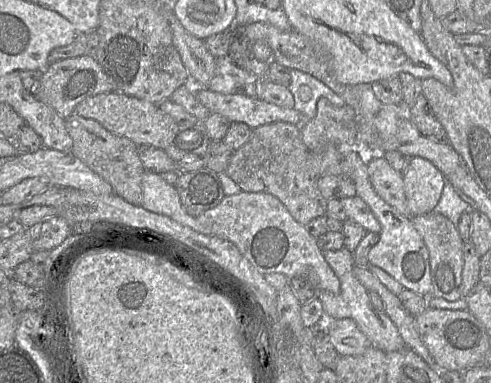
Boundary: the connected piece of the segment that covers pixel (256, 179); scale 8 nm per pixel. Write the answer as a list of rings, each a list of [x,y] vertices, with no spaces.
[[[274,122],[253,129],[247,143],[233,152],[225,173],[243,192],[265,192],[278,198],[300,224],[327,213],[328,200],[318,189],[320,176],[312,168],[311,151],[302,141],[300,125]]]

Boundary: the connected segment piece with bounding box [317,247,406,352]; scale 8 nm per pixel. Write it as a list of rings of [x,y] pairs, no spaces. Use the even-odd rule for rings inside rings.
[[[343,247],[338,250],[324,250],[323,255],[340,281],[340,291],[338,294],[317,291],[317,298],[322,303],[324,313],[329,318],[352,319],[360,331],[368,338],[372,347],[384,352],[393,352],[406,348],[406,344],[397,327],[384,311],[378,311],[374,308],[369,298],[369,291],[355,277],[353,273],[353,267],[355,265],[353,252]]]

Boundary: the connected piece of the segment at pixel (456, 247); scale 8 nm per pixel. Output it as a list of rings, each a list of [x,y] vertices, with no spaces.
[[[431,211],[411,216],[412,223],[422,237],[428,252],[432,283],[432,297],[457,301],[462,297],[463,243],[457,226],[446,216]]]

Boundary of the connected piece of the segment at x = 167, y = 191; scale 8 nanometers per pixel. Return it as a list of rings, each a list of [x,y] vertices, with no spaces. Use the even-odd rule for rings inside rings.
[[[146,171],[142,179],[143,202],[142,207],[150,212],[165,215],[181,225],[190,227],[196,232],[204,234],[204,227],[197,218],[190,216],[183,208],[176,188],[168,184],[163,177],[155,172]]]

